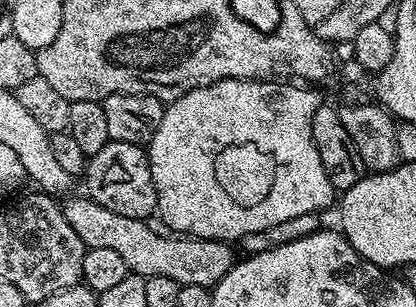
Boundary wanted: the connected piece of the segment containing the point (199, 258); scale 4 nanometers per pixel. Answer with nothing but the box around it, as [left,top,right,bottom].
[62,195,237,289]

